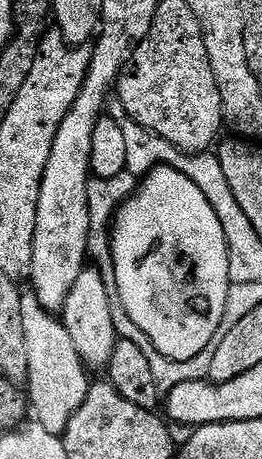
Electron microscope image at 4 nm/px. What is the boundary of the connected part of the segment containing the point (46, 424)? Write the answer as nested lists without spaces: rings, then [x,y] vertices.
[[[23,295],[20,312],[24,317],[24,343],[28,349],[28,374],[25,379],[25,383],[30,384],[28,404],[36,423],[48,430],[48,434],[61,437],[72,422],[72,416],[80,410],[80,406],[84,406],[92,380],[86,377],[88,369],[80,354],[76,354],[76,346],[61,319],[42,306],[36,295]]]

